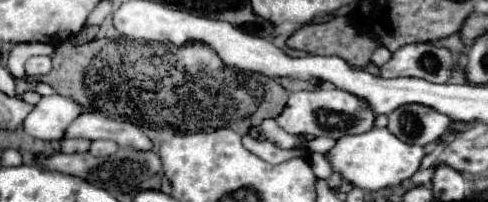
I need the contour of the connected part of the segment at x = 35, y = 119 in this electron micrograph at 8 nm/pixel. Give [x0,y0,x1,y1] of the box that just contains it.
[22,93,84,141]

